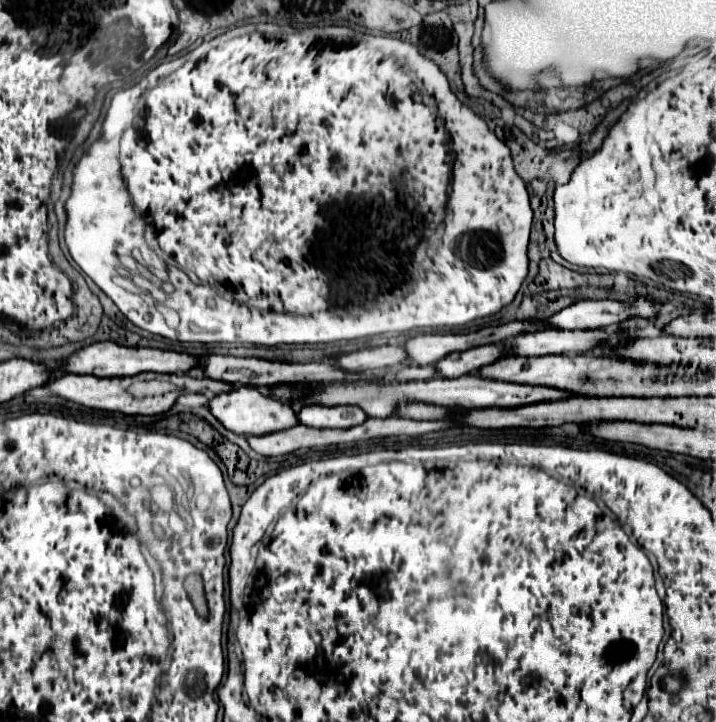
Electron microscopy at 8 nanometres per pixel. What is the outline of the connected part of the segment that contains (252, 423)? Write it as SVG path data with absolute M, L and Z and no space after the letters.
M238 385L236 391L216 395L214 401L210 401L210 411L218 421L222 421L226 429L240 435L268 435L268 433L298 425L296 413L292 411L292 407L288 407L288 403L266 397L256 387L244 387L244 385L242 387Z

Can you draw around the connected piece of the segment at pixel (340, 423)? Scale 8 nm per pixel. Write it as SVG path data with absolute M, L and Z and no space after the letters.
M304 407L298 413L298 419L300 423L316 429L330 429L330 427L348 429L364 423L368 415L364 415L360 407Z

